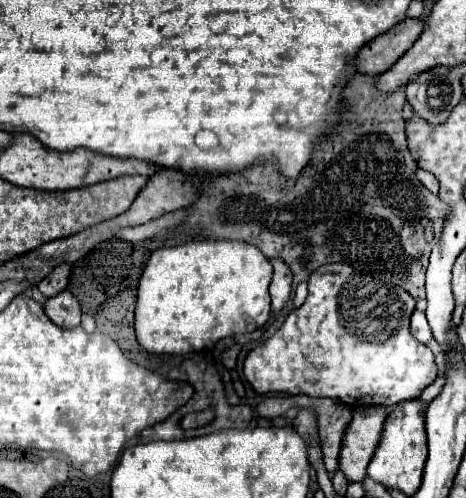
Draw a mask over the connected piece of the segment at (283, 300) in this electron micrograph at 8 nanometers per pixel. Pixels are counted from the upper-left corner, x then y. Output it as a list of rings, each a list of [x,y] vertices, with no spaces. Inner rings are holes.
[[[271,260],[271,264],[273,264],[273,270],[275,270],[271,286],[269,286],[271,310],[279,312],[287,304],[287,300],[291,296],[291,280],[293,280],[293,276],[291,276],[291,270],[289,270],[289,266],[285,262]]]

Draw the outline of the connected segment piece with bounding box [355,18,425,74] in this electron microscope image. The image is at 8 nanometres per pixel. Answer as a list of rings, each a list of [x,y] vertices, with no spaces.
[[[407,18],[395,30],[385,32],[381,38],[375,38],[361,48],[357,56],[357,70],[363,74],[381,74],[389,70],[421,36],[425,22],[419,18]]]

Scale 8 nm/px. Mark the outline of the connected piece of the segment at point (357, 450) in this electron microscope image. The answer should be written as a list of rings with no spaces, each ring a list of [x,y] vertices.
[[[385,406],[357,408],[349,422],[341,446],[339,468],[349,482],[361,482],[367,476],[367,466],[379,446],[387,420]]]

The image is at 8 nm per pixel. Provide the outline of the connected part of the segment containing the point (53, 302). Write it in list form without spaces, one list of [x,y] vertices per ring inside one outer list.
[[[61,290],[57,296],[49,298],[45,302],[45,314],[53,320],[53,324],[65,328],[73,328],[81,322],[81,306],[69,290]]]

